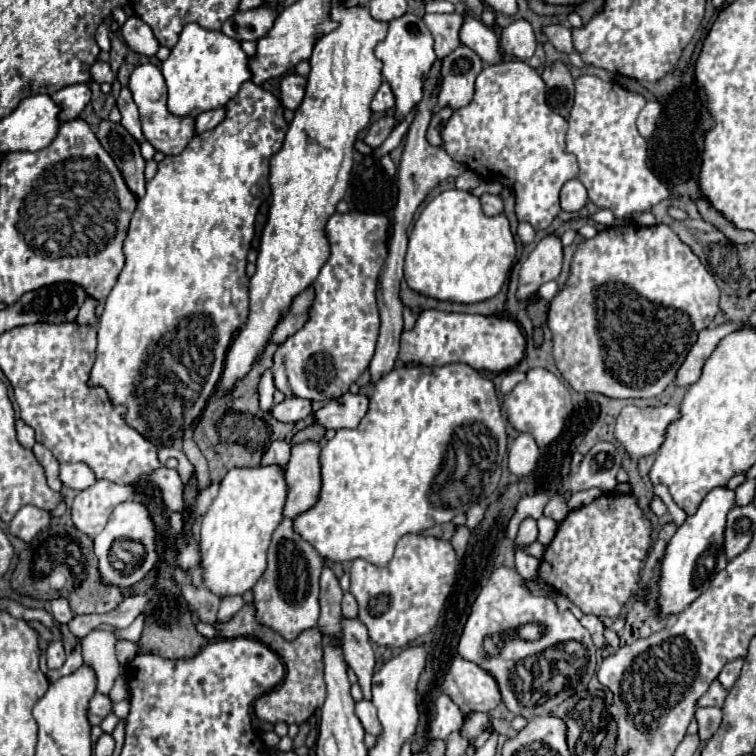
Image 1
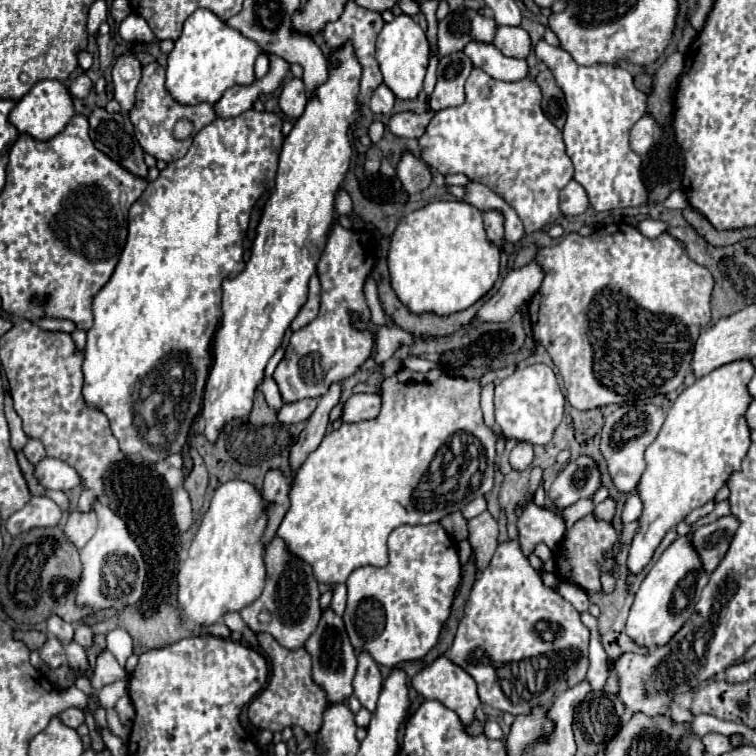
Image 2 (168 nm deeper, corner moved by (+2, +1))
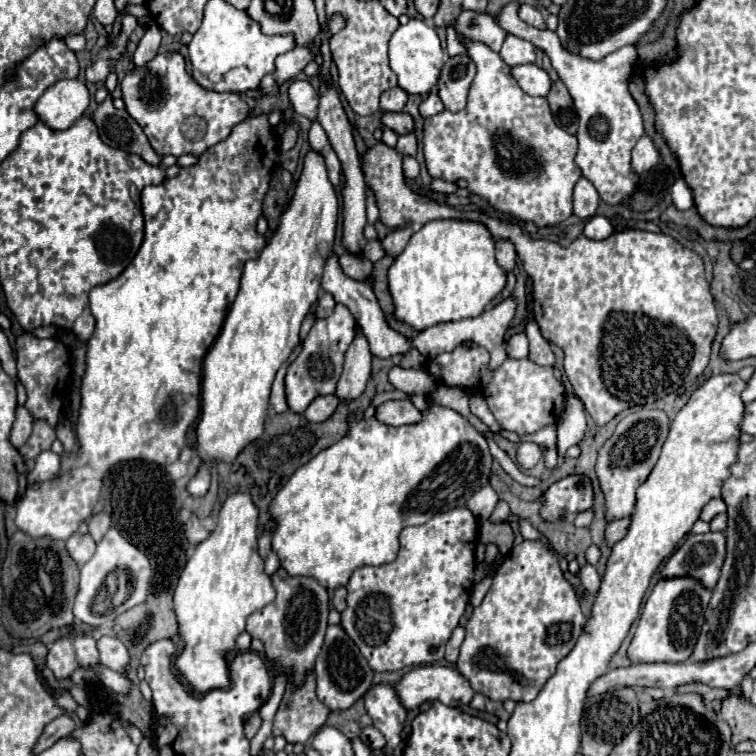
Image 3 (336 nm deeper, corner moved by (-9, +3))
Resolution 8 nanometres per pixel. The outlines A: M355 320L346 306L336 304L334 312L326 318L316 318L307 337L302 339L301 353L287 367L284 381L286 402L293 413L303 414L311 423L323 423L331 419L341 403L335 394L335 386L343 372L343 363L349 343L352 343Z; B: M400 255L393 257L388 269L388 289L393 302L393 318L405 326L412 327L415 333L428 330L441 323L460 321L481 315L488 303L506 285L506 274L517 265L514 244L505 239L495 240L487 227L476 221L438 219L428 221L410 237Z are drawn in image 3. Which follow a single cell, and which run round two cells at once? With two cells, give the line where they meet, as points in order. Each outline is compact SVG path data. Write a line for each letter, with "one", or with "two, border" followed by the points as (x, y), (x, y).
A: two, border (334, 394), (319, 395), (303, 413)
B: two, border (495, 240), (495, 262), (506, 273)

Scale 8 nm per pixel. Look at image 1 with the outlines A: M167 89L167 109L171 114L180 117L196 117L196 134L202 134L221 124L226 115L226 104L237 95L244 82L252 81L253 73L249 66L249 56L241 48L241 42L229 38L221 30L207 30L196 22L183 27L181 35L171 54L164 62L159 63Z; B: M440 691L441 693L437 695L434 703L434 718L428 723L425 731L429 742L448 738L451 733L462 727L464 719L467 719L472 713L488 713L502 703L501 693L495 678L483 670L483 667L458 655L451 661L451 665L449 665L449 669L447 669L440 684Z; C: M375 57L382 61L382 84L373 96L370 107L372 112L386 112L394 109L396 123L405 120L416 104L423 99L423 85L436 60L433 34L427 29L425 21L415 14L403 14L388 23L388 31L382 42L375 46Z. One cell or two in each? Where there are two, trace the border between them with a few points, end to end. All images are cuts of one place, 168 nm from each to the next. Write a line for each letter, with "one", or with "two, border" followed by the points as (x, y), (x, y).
A: two, border (225, 107), (207, 109), (196, 117)
B: two, border (441, 692), (455, 704), (462, 713), (463, 719)
C: two, border (383, 80), (388, 83), (394, 96), (394, 108)

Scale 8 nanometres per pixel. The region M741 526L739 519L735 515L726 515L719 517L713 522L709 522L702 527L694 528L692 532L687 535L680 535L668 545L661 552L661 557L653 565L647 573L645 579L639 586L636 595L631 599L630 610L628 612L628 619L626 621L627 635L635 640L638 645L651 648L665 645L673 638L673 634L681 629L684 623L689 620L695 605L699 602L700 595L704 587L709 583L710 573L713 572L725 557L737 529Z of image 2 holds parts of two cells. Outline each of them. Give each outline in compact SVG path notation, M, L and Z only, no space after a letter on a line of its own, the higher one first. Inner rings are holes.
M730 514L693 529L693 545L697 553L700 553L701 562L709 574L725 557L739 526L741 526L739 519Z
M692 532L675 538L661 552L661 557L651 567L631 599L626 621L627 635L648 650L665 645L693 614L709 578L710 574L701 562L700 553L697 553L693 545Z

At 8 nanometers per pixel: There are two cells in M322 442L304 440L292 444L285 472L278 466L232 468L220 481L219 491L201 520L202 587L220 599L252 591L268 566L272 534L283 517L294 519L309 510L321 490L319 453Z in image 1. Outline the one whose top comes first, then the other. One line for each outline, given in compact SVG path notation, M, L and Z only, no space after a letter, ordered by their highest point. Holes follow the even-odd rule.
M314 440L291 445L290 460L284 472L287 497L282 516L294 519L317 502L321 490L321 447L322 442Z
M278 466L232 468L220 481L219 491L201 520L202 587L220 599L252 591L268 566L272 534L283 520L287 497L284 472Z

